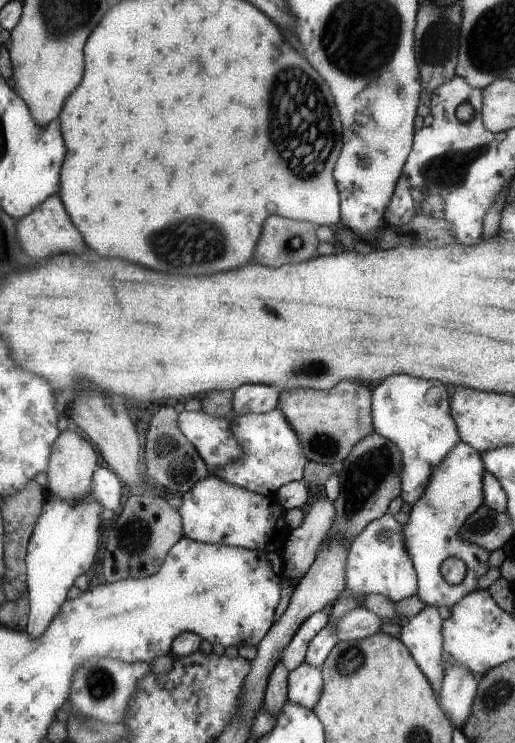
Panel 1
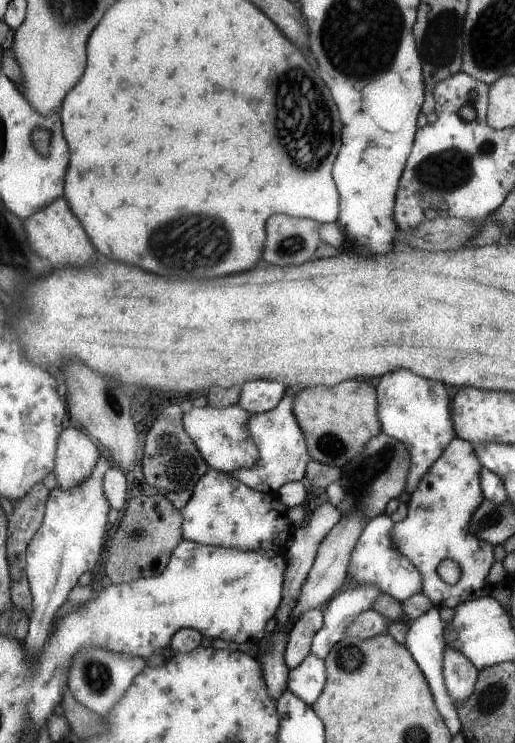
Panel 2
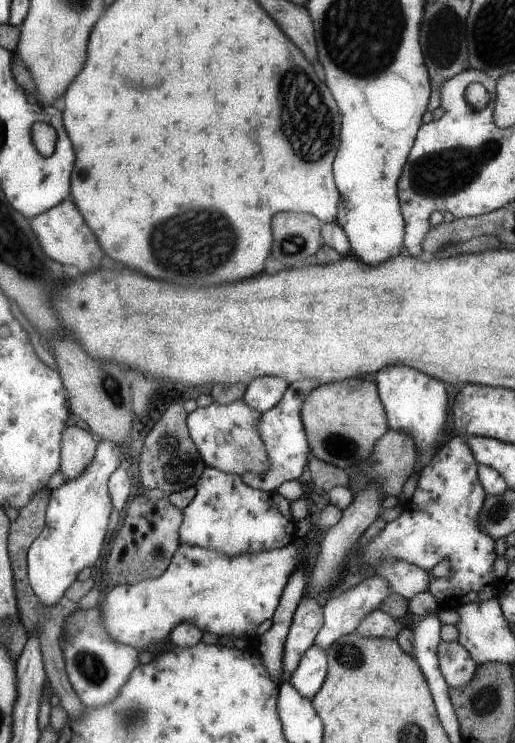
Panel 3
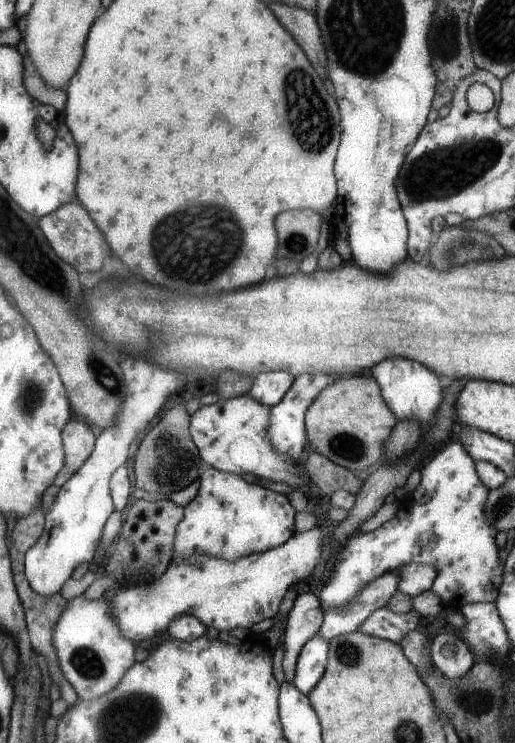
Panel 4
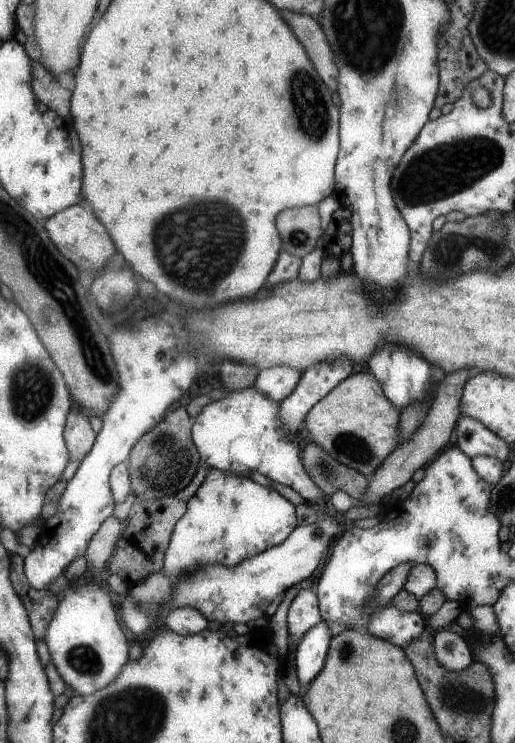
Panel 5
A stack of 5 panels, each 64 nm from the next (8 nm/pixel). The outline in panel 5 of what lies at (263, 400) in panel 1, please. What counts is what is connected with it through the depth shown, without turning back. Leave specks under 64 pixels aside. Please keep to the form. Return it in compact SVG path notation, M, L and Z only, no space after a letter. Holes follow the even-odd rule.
M275 366L269 370L261 370L255 378L253 388L257 390L257 394L263 394L265 398L279 404L295 388L297 380L299 380L299 370L295 372L289 366Z

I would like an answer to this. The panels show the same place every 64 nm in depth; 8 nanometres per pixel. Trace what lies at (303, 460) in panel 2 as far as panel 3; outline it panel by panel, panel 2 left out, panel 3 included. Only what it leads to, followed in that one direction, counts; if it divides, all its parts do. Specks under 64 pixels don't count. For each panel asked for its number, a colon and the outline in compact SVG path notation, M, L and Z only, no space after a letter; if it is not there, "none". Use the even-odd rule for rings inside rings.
3: M297 380L293 384L287 386L283 398L277 402L277 406L273 406L271 410L263 412L255 424L255 430L261 438L263 444L263 452L267 458L267 470L265 472L243 472L239 474L241 482L253 490L261 490L261 492L275 492L279 484L283 482L291 482L297 480L303 474L303 468L307 466L307 436L299 418L299 408L303 404L303 400L307 398L309 390L317 388L319 382L311 382L311 380Z

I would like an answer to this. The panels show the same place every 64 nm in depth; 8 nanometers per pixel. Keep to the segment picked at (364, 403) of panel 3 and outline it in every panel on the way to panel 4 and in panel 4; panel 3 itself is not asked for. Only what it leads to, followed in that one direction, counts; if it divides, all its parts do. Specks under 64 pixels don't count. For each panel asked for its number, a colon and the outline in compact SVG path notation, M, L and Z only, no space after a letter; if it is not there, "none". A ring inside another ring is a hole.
4: M371 376L337 378L319 392L305 412L305 432L309 446L351 472L367 472L385 456L385 440L395 424L397 422L385 406L379 384L375 384Z

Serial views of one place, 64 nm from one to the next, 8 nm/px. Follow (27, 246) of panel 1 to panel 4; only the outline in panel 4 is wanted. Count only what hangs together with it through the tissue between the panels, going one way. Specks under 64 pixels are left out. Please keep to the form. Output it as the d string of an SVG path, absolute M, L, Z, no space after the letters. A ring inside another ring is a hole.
M77 200L65 204L65 206L59 206L59 210L39 218L39 230L43 230L43 236L47 238L47 242L55 250L55 254L63 262L75 266L75 270L79 270L79 274L99 270L103 264L103 258L111 254L103 232L95 226L95 220L87 214L87 210Z

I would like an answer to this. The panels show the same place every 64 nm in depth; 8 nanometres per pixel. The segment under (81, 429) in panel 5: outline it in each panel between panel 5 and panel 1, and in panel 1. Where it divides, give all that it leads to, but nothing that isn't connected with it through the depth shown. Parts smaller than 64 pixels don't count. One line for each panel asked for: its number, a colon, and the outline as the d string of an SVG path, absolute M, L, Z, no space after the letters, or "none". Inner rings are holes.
1: M71 426L63 434L59 434L55 440L53 454L51 454L49 466L45 470L45 476L47 476L47 488L43 488L45 494L57 496L59 500L65 500L65 502L85 500L91 494L95 466L97 466L97 454L95 454L93 446L89 444L89 440L83 440L79 436L79 432L75 432L75 428Z
2: M65 428L57 446L55 470L51 470L57 478L57 488L73 490L73 486L81 486L85 480L91 478L97 460L97 444L91 444L81 428Z
3: M67 426L61 436L61 466L59 472L63 480L69 482L87 472L93 462L93 452L97 452L97 442L91 442L91 434L75 426Z
4: M71 418L63 428L63 450L67 452L67 468L77 472L93 454L93 432L83 422Z

